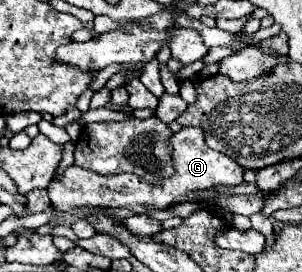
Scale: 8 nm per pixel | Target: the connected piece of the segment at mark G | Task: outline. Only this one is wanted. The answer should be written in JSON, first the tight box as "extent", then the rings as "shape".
{"extent":[48,127,244,215],"shape":[[[186,127],[174,133],[170,139],[170,147],[172,147],[172,159],[174,159],[174,175],[168,179],[162,179],[160,183],[148,183],[130,173],[102,177],[78,165],[70,165],[62,171],[58,179],[54,179],[48,185],[50,201],[60,211],[70,211],[76,207],[92,205],[92,207],[124,207],[138,215],[140,213],[144,215],[150,211],[166,209],[176,197],[186,195],[190,191],[210,189],[212,185],[238,185],[244,181],[242,179],[244,169],[228,155],[210,149],[204,143],[204,133],[198,127]]]}

